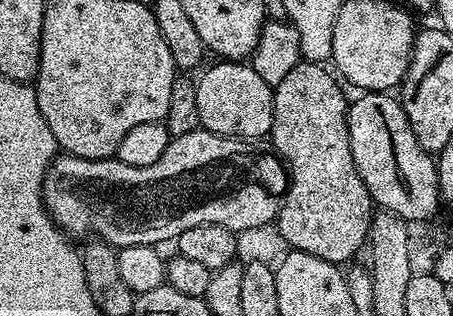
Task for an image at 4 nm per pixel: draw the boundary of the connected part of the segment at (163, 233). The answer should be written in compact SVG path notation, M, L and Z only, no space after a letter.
M198 127L195 131L191 131L187 135L179 135L172 138L167 151L163 151L162 157L155 159L155 163L151 163L151 167L127 167L127 163L116 159L96 161L95 159L58 155L54 157L52 164L49 165L49 171L45 176L45 182L41 188L41 197L45 201L46 211L49 212L49 216L52 217L54 223L57 224L58 229L62 233L73 239L78 239L77 237L85 239L92 235L94 238L106 241L108 245L114 246L117 249L131 247L132 245L160 246L162 244L161 241L172 242L183 231L187 231L187 227L199 227L203 223L215 223L219 227L227 227L238 234L247 228L274 224L283 200L283 188L281 189L281 169L283 170L283 165L279 160L278 154L273 151L264 153L263 150L256 149L253 145L256 144L250 143L245 139L215 135L211 131Z

